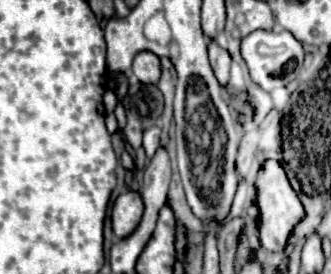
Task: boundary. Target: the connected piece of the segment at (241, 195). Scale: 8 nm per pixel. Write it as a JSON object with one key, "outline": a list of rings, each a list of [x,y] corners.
{"outline":[[[242,178],[239,181],[238,188],[230,209],[228,217],[220,224],[224,225],[232,220],[234,217],[241,215],[243,210],[243,205],[247,202],[249,203],[253,199],[253,185],[248,182],[246,178]]]}

